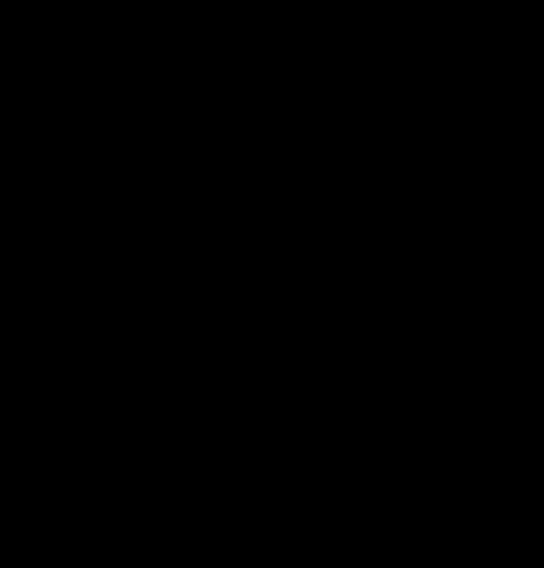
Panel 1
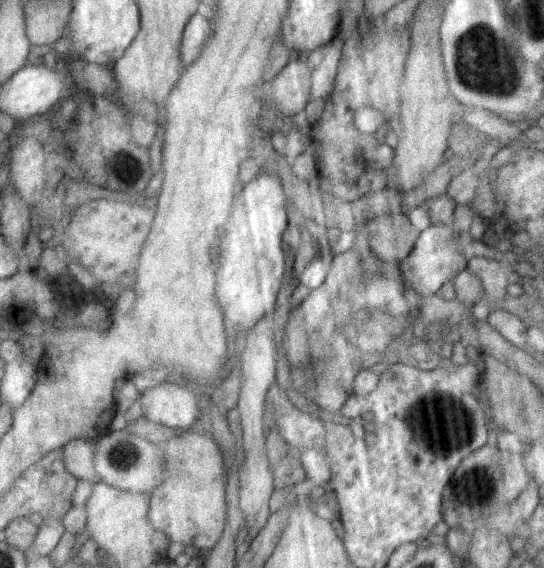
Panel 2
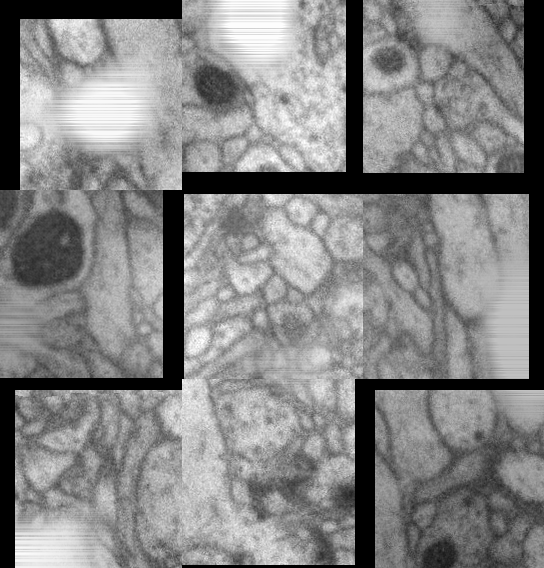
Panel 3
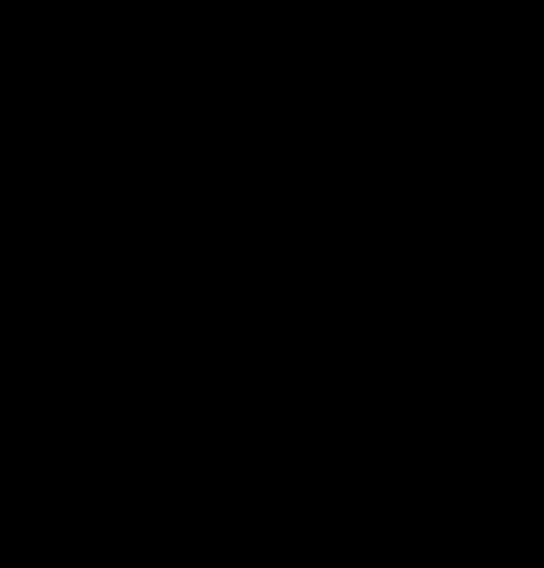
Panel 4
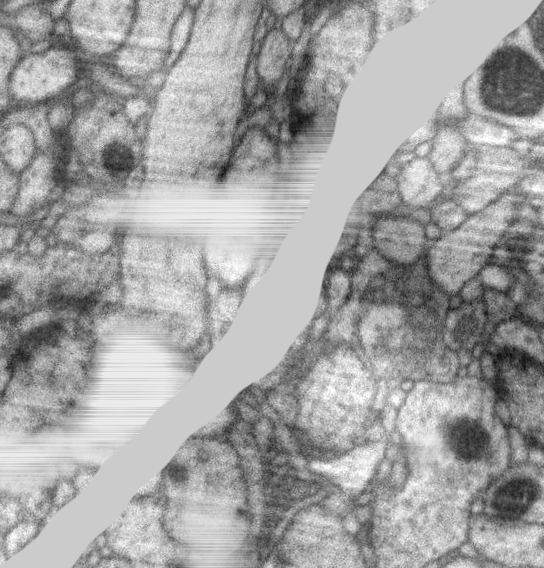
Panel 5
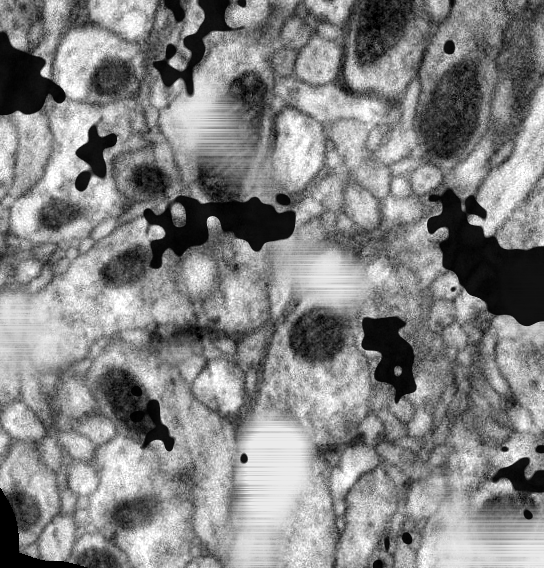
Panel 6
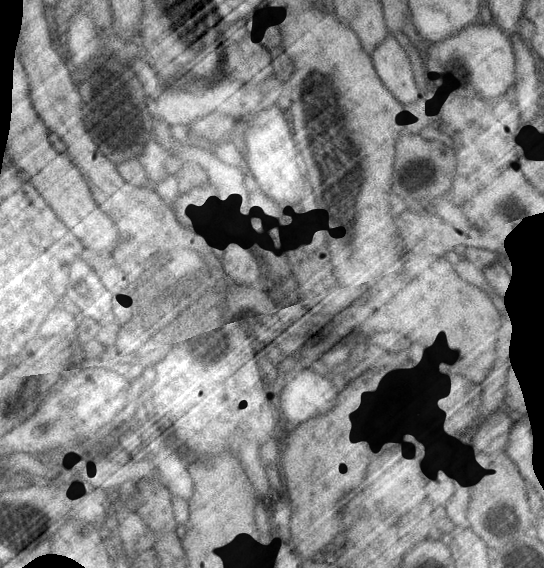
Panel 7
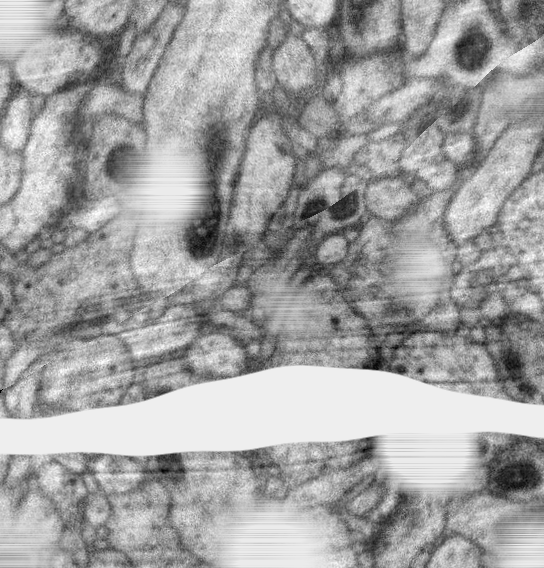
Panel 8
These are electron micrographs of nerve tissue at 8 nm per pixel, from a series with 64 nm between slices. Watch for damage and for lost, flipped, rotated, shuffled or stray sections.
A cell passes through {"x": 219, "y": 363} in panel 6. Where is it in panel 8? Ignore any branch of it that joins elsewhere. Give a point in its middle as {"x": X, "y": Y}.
{"x": 222, "y": 355}

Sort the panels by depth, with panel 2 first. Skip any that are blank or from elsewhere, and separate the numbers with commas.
2, 3, 5, 8, 7, 6

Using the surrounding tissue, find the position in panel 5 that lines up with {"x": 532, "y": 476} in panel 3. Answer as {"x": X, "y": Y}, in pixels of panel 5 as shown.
{"x": 28, "y": 81}

